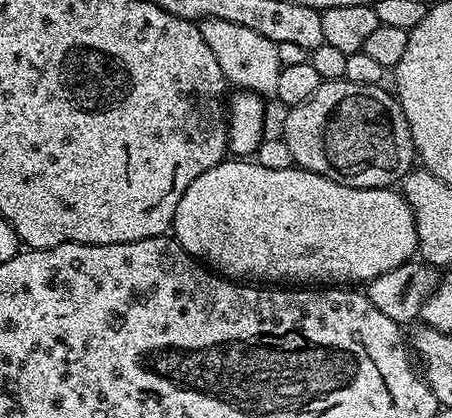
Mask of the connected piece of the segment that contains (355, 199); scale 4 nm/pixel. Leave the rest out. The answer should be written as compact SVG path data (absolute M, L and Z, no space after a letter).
M226 159L211 167L211 171L203 171L183 191L171 233L191 256L220 276L241 283L316 283L321 287L345 287L353 283L349 281L367 283L383 275L383 271L414 260L417 253L415 215L404 192L393 187L347 187L296 167L273 173L271 167L258 165L253 159Z

